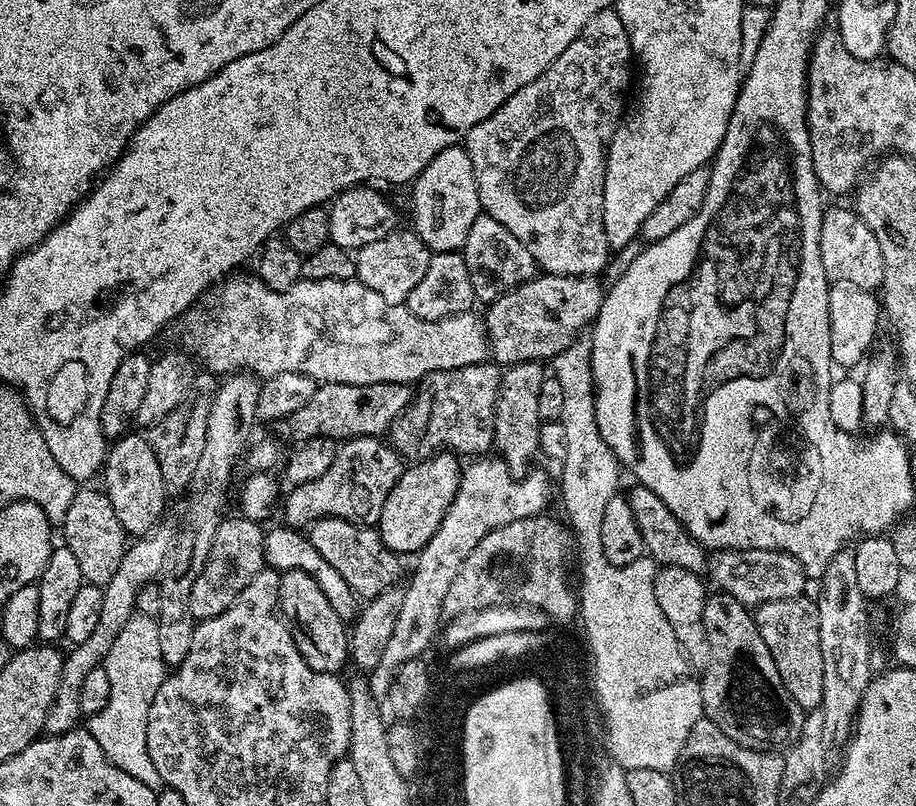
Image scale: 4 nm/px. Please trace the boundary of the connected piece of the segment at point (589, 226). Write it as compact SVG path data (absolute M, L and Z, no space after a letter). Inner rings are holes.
M615 7L602 10L594 14L594 18L586 22L586 26L582 26L582 34L578 34L578 38L574 38L574 42L570 42L570 46L566 46L566 50L562 50L562 54L558 54L554 62L550 62L545 72L538 74L534 82L522 86L522 90L506 98L506 102L502 102L502 106L498 106L498 110L494 110L490 118L478 122L478 126L471 128L462 141L462 147L470 154L470 166L474 166L474 182L478 186L483 215L494 218L494 222L502 222L502 226L506 226L506 230L510 230L510 234L514 234L514 238L518 238L518 242L522 242L522 246L530 250L530 254L536 259L537 269L543 270L549 276L599 277L608 264L610 249L604 229L604 183L608 144L625 115L626 107L624 108L624 100L620 95L627 90L628 83L632 80L632 72L634 76L634 57L626 26L622 26L622 18L618 18Z

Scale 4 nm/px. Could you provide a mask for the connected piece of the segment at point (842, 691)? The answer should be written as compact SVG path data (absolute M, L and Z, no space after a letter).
M846 546L830 558L830 566L826 566L818 584L818 642L822 646L822 702L818 710L822 714L822 742L825 746L844 746L852 739L860 703L868 683L874 679L872 636L868 633L870 604L862 590L858 590L858 570L854 567L851 547Z

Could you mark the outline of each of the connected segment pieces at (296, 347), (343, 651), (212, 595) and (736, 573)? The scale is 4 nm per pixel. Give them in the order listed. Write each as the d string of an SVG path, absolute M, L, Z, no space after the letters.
M232 274L219 281L218 287L211 293L211 295L213 294L212 301L205 306L204 313L196 312L197 310L188 310L182 316L183 322L188 323L188 329L184 332L184 340L189 344L187 347L190 349L191 355L201 365L204 363L209 368L205 369L212 374L217 374L216 372L220 372L219 374L250 372L257 378L267 378L274 374L297 372L298 374L306 374L310 378L314 378L320 384L346 382L350 386L366 386L367 384L377 384L378 382L394 382L395 384L411 385L413 382L419 382L427 378L432 372L445 372L446 370L454 370L462 366L483 364L490 356L488 332L484 329L483 319L479 315L475 316L475 311L472 310L450 318L442 318L438 322L426 322L422 318L417 318L416 315L410 314L410 310L405 305L386 302L386 298L381 298L375 290L370 290L370 286L366 286L361 280L355 278L351 280L306 280L301 278L294 286L290 286L290 290L279 292L278 290L270 290L270 286L263 284L260 281L260 277L255 274L249 274L249 276L240 275Z
M290 570L280 577L280 607L283 617L292 629L292 637L302 654L302 658L314 670L339 673L340 667L349 663L349 625L338 618L334 606L322 594L322 586L302 570Z
M242 514L221 519L218 530L210 542L206 562L196 575L194 586L190 590L188 605L192 619L199 622L222 614L246 590L246 586L265 567L264 562L265 529L257 521L247 520Z
M722 548L713 551L706 560L706 576L709 581L712 579L716 583L715 587L719 591L730 594L730 598L738 598L738 602L742 602L744 607L749 610L755 610L766 602L778 602L782 598L802 596L806 592L806 588L804 588L804 583L806 583L804 567L800 565L798 558L778 550Z

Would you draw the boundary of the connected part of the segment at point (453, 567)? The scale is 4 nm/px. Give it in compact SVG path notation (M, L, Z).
M476 458L471 461L472 464L463 469L460 474L460 485L454 494L454 502L450 502L450 510L446 510L446 518L442 518L442 526L438 526L438 530L434 534L434 538L430 538L430 542L426 542L426 546L420 549L415 557L416 569L412 572L408 584L403 585L404 597L402 598L402 607L398 614L394 631L390 637L390 642L386 645L386 650L382 654L382 659L378 662L378 666L374 666L372 672L367 673L368 689L372 691L373 697L387 697L390 686L394 682L394 678L398 674L398 670L402 666L406 666L406 662L411 660L419 660L425 654L424 651L432 644L432 639L437 638L442 628L443 599L449 592L450 582L453 581L458 568L462 566L463 560L474 546L486 536L486 534L494 529L501 527L503 524L510 523L514 519L522 519L527 516L539 516L545 511L544 508L548 504L548 495L553 494L554 484L548 481L548 476L544 472L529 471L523 478L513 476L512 472L506 466L506 462L499 458L493 460L484 460L488 458Z

